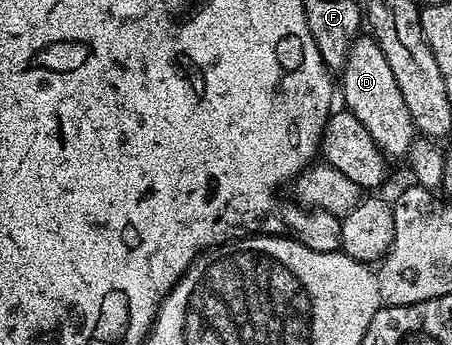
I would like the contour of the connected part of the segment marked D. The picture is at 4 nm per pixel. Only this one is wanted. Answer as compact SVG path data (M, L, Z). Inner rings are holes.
M369 34L359 35L346 59L346 65L340 70L340 100L345 111L356 114L360 122L364 122L364 130L372 136L382 155L391 161L409 157L410 147L416 135L412 122L412 114L408 114L408 106L404 106L404 97L400 95L400 86L396 86L396 78L384 58L384 50Z

